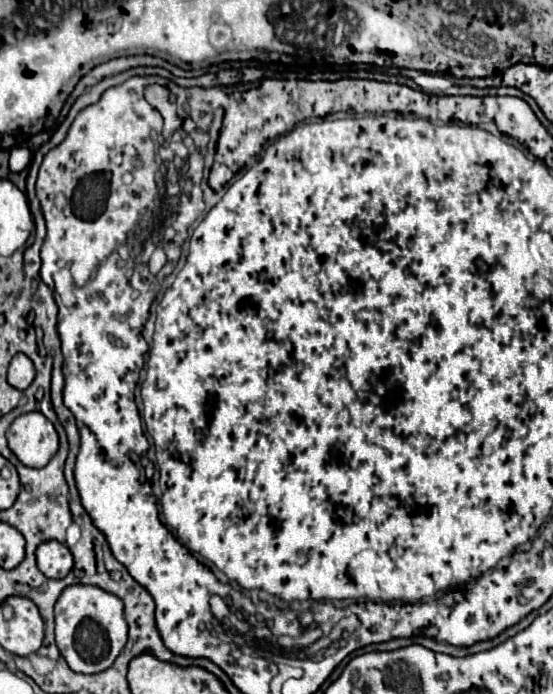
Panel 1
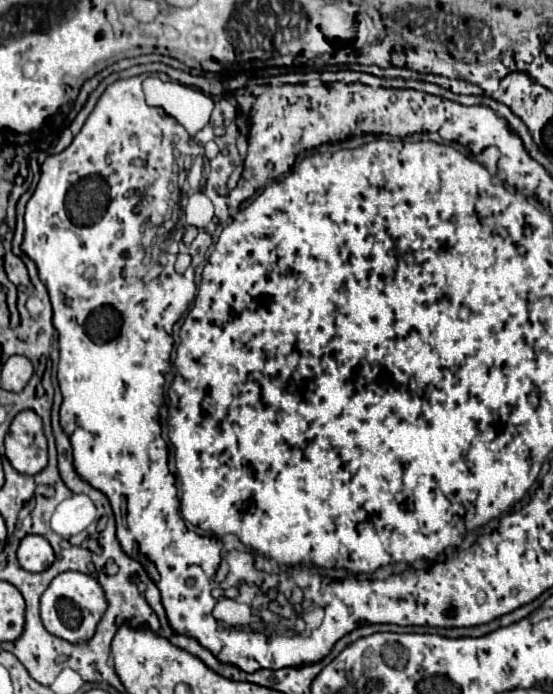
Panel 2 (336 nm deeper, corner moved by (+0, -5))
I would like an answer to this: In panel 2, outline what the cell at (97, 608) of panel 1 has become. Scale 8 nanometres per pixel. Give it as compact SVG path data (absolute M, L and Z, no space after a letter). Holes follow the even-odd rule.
M78 571L60 573L40 599L40 615L46 631L68 643L90 641L106 609L108 609L108 601L104 597L100 583L92 575L78 573Z

